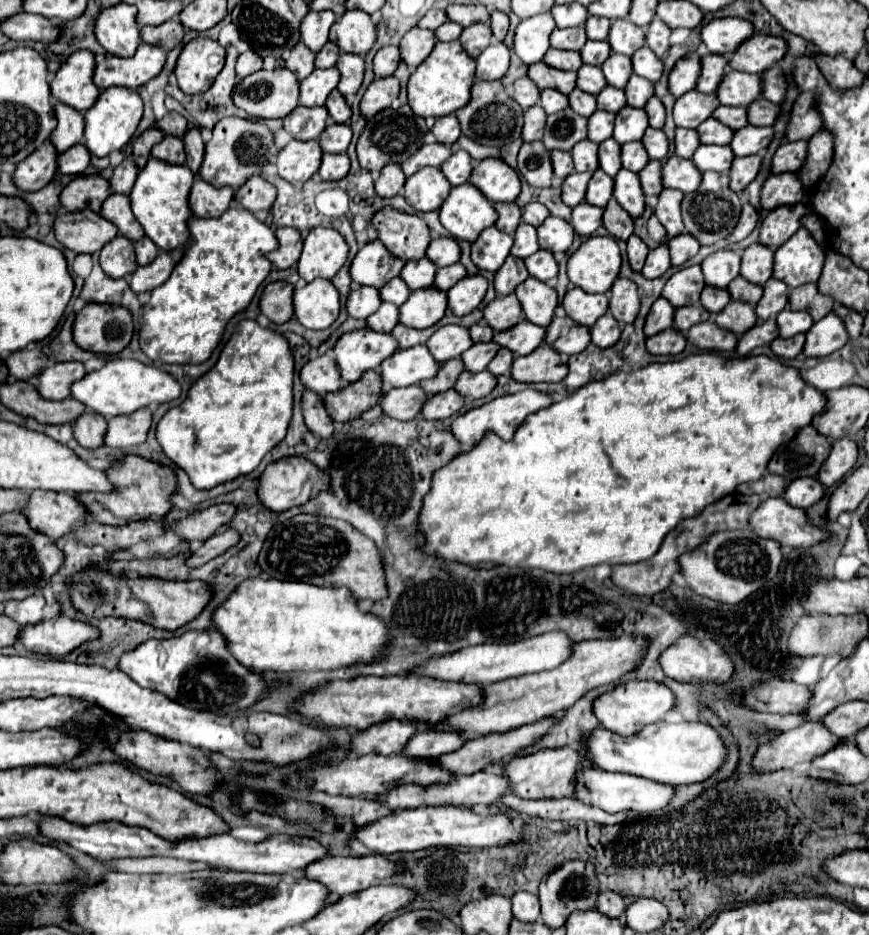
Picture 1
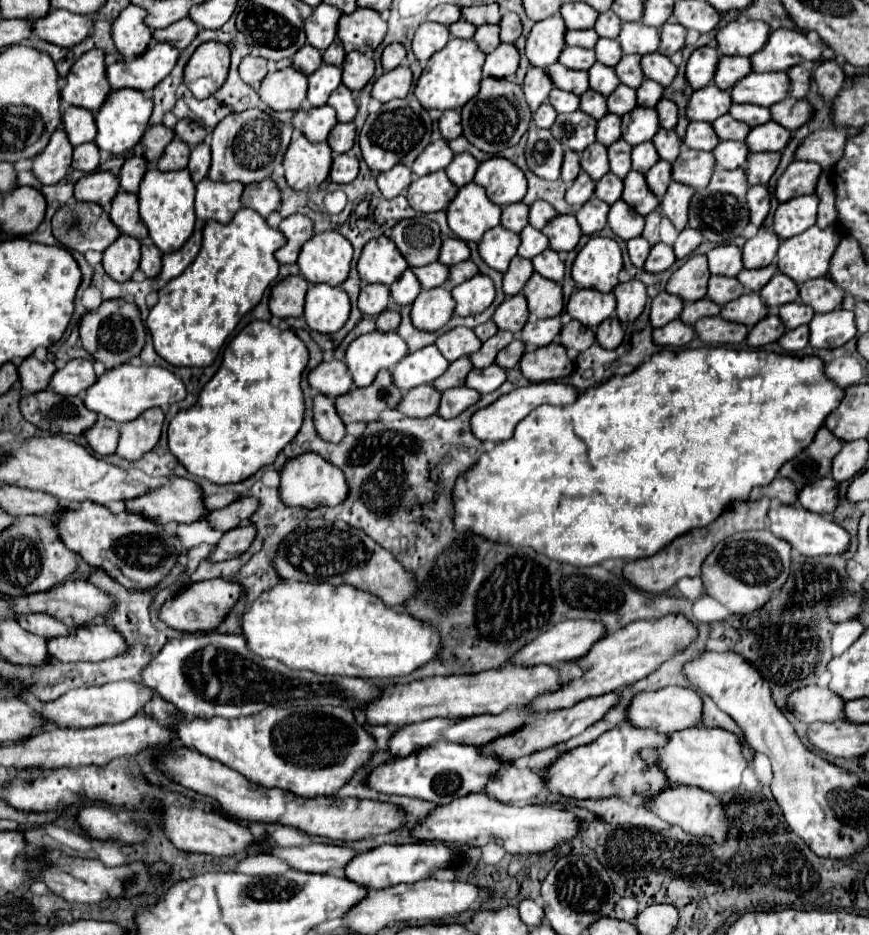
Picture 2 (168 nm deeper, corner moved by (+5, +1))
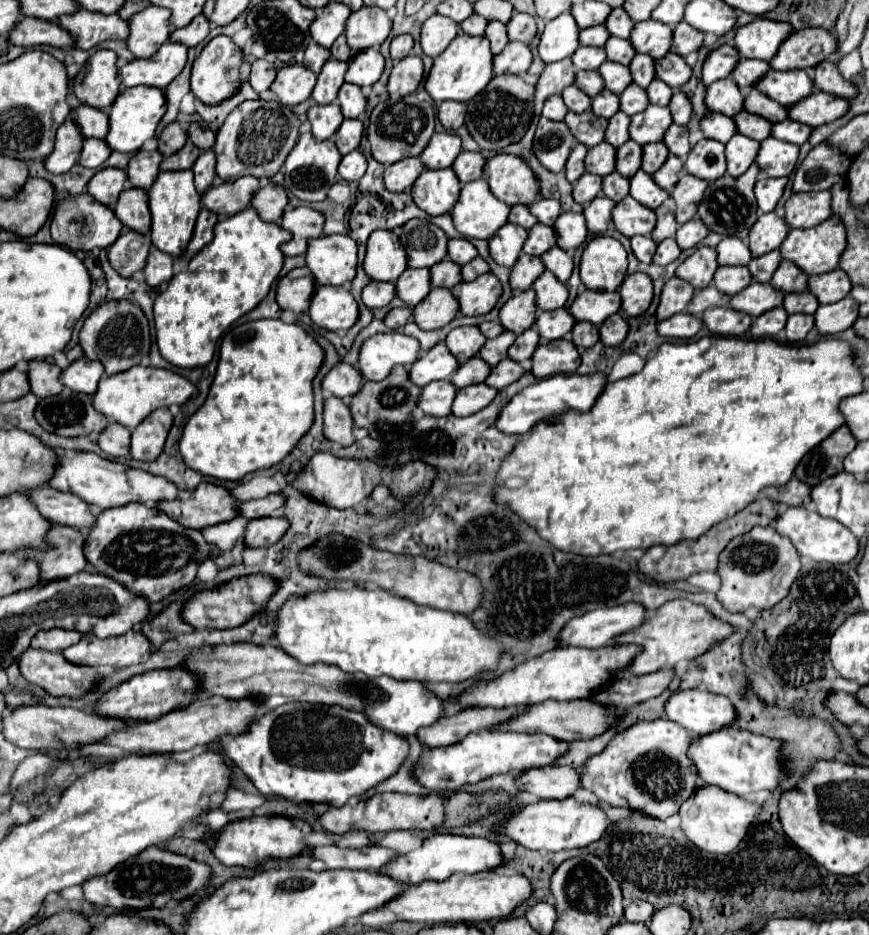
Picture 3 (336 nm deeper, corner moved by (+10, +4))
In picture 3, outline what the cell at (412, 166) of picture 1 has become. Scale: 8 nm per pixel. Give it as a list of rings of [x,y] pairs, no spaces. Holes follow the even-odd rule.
[[[434,134],[430,144],[420,154],[426,168],[450,168],[456,156],[462,152],[462,140],[458,134]]]

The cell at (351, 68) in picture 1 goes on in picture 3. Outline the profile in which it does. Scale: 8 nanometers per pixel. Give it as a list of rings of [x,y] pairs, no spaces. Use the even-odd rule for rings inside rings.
[[[366,48],[352,56],[352,62],[348,62],[350,68],[346,74],[346,82],[358,86],[372,86],[380,80],[384,64],[384,56],[376,48]]]

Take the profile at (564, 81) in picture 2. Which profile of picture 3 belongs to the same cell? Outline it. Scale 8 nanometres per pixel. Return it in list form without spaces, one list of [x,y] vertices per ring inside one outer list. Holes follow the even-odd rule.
[[[578,72],[576,74],[576,82],[574,82],[580,90],[584,90],[588,96],[596,96],[604,90],[604,80],[598,72]]]

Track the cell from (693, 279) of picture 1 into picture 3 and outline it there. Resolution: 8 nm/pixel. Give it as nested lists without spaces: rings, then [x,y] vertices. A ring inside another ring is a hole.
[[[702,246],[678,266],[676,276],[688,280],[696,290],[700,290],[712,282],[718,266],[718,252],[714,248]]]

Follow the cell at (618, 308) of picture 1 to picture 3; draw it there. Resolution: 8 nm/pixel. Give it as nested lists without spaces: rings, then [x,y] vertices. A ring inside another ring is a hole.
[[[636,272],[630,274],[622,286],[620,286],[620,296],[622,296],[622,310],[628,316],[640,316],[648,310],[652,298],[654,298],[654,286],[652,278],[648,274]]]

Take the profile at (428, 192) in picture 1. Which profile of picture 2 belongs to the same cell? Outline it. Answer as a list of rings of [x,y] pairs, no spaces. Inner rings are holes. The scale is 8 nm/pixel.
[[[435,171],[415,179],[407,189],[407,201],[415,211],[441,211],[455,197],[457,187],[449,181],[445,171]]]

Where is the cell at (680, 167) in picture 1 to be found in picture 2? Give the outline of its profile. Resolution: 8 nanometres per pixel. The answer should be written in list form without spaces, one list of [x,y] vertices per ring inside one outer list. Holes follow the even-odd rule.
[[[681,147],[679,157],[673,161],[671,177],[673,177],[673,181],[689,185],[691,189],[699,191],[699,189],[705,189],[705,185],[709,183],[713,167],[715,165],[713,165],[711,153],[707,153],[707,151],[701,153],[701,151]]]

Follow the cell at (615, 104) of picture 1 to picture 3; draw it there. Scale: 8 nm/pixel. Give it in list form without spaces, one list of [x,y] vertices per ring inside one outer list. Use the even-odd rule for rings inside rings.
[[[636,84],[628,86],[628,90],[624,90],[624,94],[620,94],[620,110],[626,112],[628,116],[644,112],[648,108],[648,104],[650,104],[650,100],[648,100],[646,90],[642,90]]]

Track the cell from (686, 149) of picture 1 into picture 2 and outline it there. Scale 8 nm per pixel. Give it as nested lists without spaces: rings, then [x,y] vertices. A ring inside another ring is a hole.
[[[689,123],[683,143],[695,151],[711,151],[713,145],[719,143],[719,139],[713,133],[711,123]]]

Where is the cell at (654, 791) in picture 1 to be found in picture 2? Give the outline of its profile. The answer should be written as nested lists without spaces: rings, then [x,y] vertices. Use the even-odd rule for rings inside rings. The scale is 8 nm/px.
[[[667,785],[663,791],[659,791],[653,799],[645,805],[647,811],[655,813],[657,817],[683,827],[683,831],[695,835],[695,837],[711,837],[713,841],[725,841],[725,829],[727,821],[721,811],[721,803],[711,793],[697,789],[697,787],[685,787],[685,785]]]

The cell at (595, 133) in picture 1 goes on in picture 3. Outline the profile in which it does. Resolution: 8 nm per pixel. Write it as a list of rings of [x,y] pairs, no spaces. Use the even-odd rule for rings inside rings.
[[[620,112],[620,114],[614,114],[612,120],[608,120],[608,128],[606,128],[606,136],[604,140],[612,146],[622,146],[624,142],[630,140],[630,134],[628,134],[628,126],[630,126],[630,116]]]

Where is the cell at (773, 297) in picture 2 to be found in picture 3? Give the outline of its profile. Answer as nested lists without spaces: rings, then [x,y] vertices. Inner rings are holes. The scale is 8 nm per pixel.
[[[782,260],[772,278],[772,286],[784,292],[804,292],[808,288],[808,274],[804,274],[794,262]]]

